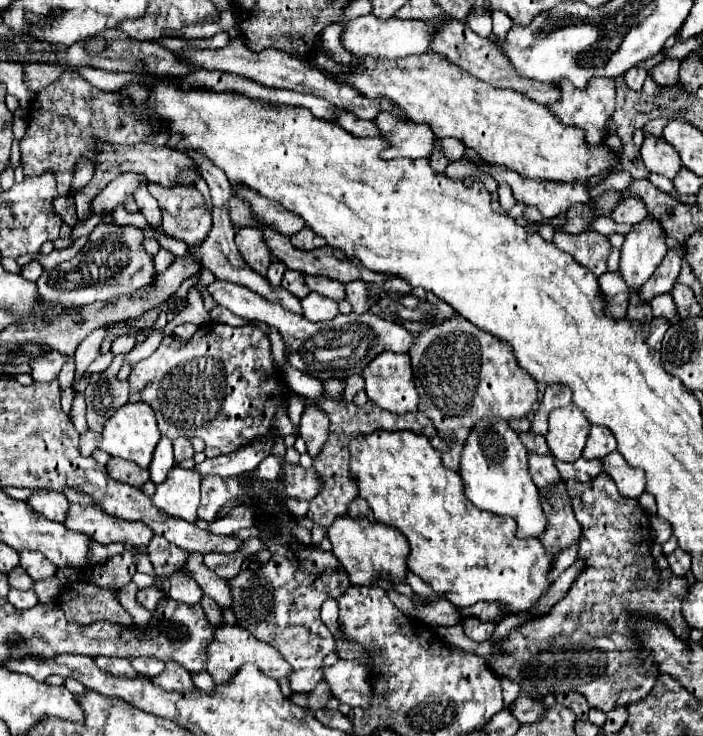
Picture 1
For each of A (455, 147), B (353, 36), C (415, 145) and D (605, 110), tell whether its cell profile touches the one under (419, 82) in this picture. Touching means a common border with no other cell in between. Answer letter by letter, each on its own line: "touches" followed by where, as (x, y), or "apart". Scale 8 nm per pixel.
A: touches (454, 138)
B: touches (390, 58)
C: touches (422, 122)
D: touches (572, 126)

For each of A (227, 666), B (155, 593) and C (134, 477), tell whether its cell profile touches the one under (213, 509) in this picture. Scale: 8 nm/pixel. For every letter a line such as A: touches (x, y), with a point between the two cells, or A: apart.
A: touches (272, 646)
B: apart
C: apart

